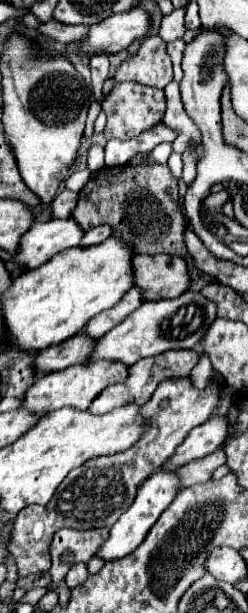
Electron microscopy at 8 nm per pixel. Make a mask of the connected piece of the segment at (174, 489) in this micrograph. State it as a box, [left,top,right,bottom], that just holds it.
[96,470,180,562]

